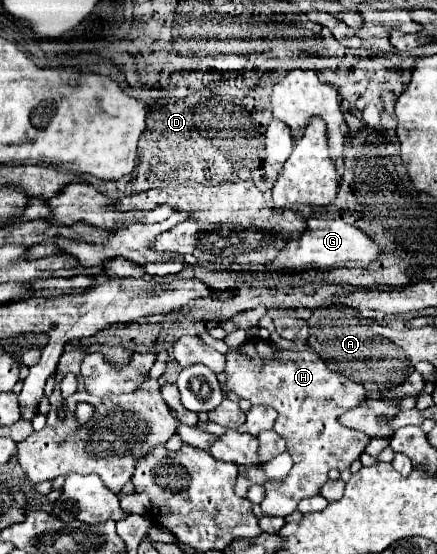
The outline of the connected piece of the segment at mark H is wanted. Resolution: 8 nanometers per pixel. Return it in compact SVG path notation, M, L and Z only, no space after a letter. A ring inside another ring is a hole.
M245 341L225 353L227 381L221 385L225 393L237 393L253 405L271 405L277 411L275 431L285 439L287 453L293 457L293 469L283 481L265 481L265 499L261 501L263 515L287 517L297 509L303 497L313 497L327 481L329 469L345 471L363 453L369 437L361 431L343 427L337 417L341 411L355 407L365 399L367 391L351 379L337 375L325 367L325 361L315 351L277 349L271 341Z

